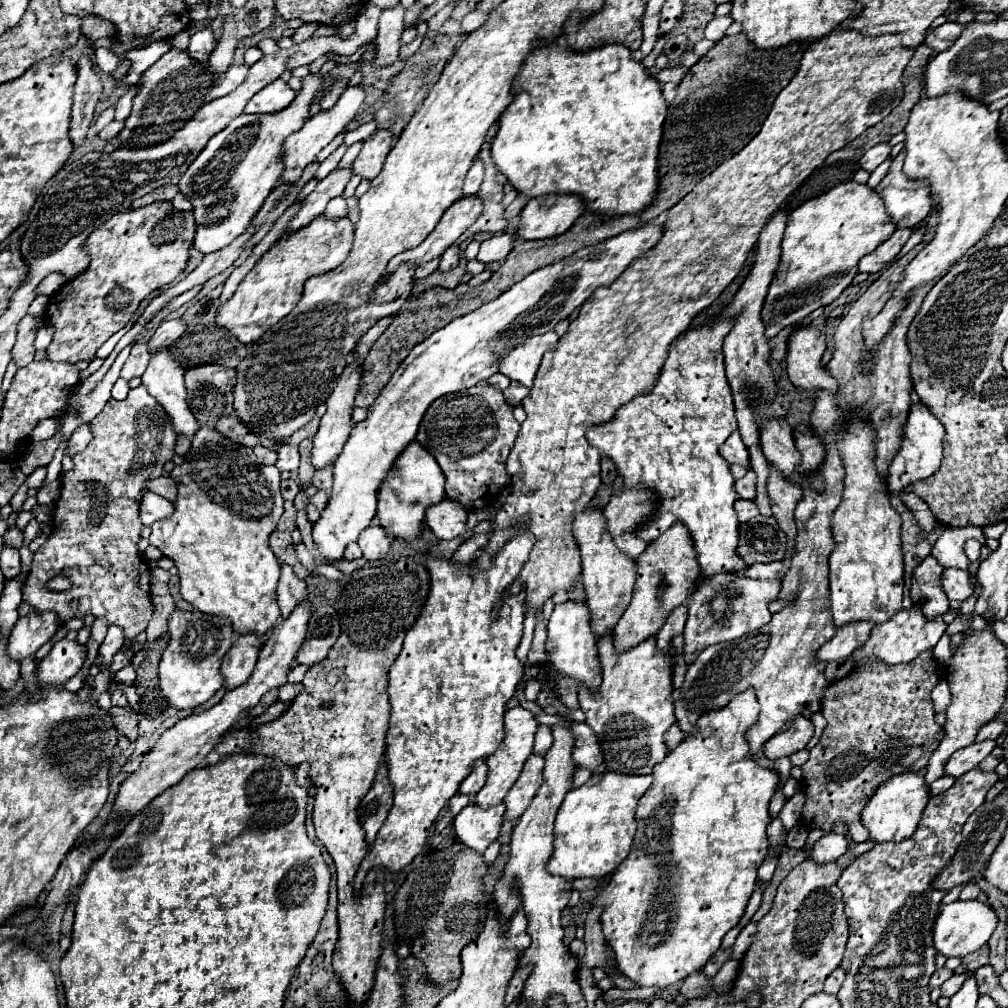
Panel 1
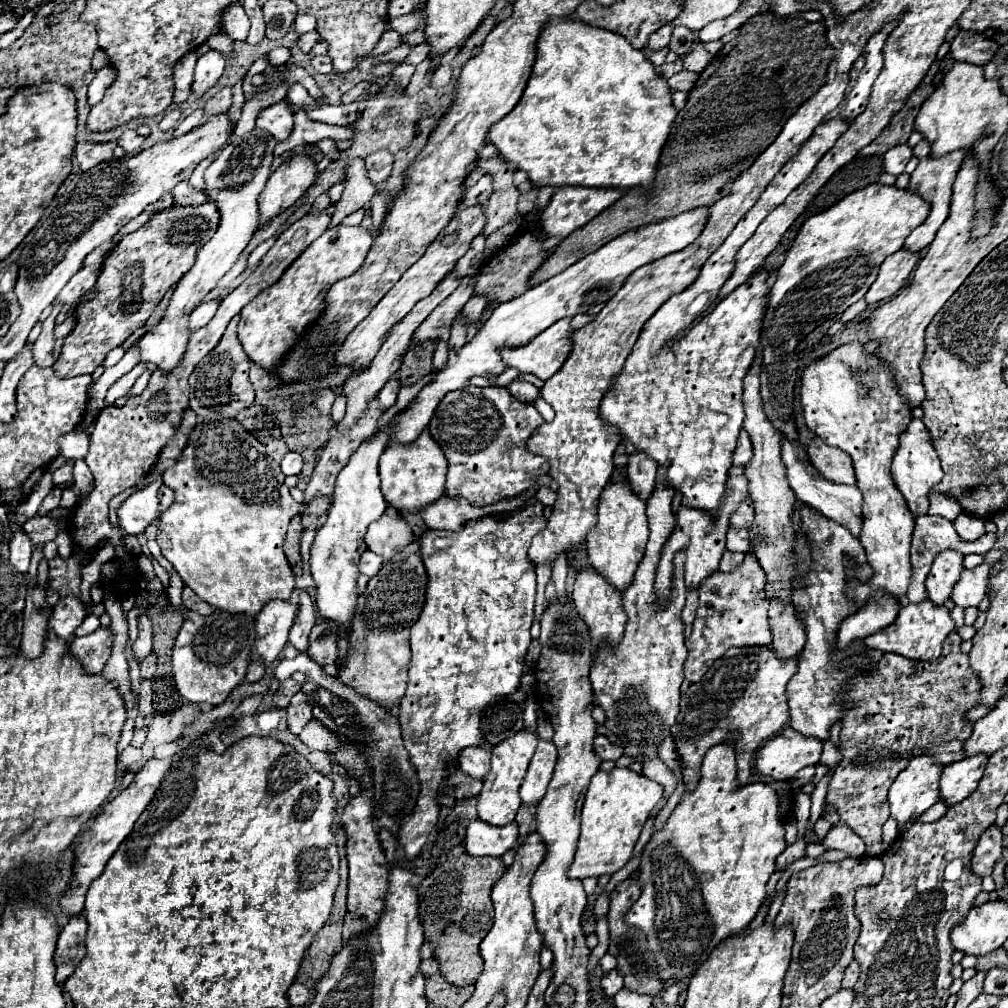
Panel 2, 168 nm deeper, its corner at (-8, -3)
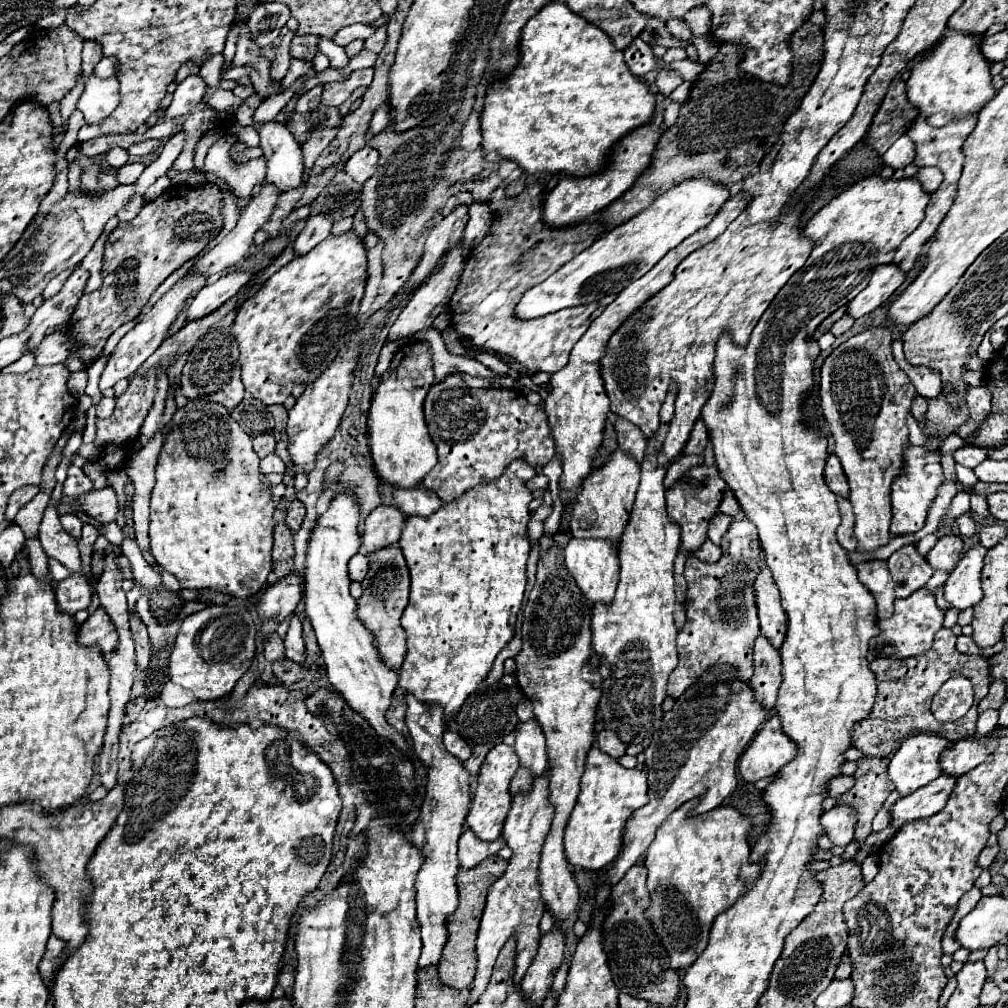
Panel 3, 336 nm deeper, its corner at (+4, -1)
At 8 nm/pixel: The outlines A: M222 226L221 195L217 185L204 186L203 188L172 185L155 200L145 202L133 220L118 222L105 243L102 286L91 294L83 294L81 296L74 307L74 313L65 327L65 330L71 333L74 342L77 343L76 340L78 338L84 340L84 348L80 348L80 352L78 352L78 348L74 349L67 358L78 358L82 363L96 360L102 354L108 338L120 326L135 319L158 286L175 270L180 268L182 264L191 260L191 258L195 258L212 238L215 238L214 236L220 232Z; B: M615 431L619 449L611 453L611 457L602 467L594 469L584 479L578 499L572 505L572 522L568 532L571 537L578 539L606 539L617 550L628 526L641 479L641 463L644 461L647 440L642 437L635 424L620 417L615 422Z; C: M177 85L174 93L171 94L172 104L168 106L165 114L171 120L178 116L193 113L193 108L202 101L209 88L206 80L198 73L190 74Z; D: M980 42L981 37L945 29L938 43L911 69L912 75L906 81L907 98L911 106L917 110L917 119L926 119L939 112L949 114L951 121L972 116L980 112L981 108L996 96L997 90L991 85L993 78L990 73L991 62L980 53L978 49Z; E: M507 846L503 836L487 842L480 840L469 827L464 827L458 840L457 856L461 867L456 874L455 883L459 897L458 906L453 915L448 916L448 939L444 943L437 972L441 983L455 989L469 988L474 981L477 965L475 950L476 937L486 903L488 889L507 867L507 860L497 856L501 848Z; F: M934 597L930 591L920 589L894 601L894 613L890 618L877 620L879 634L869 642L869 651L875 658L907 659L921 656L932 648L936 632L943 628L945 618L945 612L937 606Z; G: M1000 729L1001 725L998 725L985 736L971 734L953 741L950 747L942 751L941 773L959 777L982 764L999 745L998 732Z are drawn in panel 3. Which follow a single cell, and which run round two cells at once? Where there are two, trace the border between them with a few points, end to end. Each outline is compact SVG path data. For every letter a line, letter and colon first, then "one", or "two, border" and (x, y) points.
A: one
B: two, border (618, 449), (628, 453), (640, 464)
C: one
D: one
E: two, border (496, 855), (489, 855), (473, 867), (460, 867)
F: one
G: one

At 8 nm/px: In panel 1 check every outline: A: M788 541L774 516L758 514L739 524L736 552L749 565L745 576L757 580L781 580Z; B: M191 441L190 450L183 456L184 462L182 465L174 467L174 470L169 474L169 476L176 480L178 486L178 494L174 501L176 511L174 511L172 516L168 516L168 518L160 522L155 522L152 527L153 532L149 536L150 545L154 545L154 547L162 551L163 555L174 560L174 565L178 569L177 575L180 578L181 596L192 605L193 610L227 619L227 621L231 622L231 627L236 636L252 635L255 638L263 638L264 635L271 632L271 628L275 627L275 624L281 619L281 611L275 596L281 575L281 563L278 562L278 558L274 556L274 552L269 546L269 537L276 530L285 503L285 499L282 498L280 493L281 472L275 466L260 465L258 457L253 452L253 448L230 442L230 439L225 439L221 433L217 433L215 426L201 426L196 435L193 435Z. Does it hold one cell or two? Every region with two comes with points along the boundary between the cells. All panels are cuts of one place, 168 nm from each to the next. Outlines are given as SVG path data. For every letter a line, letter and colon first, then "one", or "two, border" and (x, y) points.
A: two, border (783, 562), (755, 562), (749, 566)
B: one

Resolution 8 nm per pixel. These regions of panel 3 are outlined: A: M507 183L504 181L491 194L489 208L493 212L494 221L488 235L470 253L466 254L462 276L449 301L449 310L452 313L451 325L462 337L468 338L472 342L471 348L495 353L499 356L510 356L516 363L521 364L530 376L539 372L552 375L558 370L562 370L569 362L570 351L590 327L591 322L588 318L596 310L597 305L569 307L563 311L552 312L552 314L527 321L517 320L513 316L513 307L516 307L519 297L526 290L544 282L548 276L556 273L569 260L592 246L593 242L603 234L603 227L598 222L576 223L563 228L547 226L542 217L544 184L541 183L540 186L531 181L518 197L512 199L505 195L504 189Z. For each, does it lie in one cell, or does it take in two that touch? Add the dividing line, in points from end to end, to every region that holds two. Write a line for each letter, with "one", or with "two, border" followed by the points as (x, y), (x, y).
A: one

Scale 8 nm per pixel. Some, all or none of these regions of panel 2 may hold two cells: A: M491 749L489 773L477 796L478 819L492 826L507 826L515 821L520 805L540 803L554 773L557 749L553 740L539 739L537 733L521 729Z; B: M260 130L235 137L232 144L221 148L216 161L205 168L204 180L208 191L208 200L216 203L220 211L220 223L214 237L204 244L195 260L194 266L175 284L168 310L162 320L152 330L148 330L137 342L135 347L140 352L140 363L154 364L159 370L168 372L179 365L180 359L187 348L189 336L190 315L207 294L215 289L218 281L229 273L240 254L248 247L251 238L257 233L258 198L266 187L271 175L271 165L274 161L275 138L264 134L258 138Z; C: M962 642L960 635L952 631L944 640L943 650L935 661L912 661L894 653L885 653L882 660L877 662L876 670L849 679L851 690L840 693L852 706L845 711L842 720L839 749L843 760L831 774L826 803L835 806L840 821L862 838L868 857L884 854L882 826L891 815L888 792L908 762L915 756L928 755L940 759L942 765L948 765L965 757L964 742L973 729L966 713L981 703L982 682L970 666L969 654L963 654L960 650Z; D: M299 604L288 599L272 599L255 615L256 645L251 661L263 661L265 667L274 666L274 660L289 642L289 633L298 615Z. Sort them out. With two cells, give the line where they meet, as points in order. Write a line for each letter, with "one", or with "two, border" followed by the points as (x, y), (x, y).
A: two, border (539, 739), (518, 789), (522, 802)
B: one
C: one
D: one

